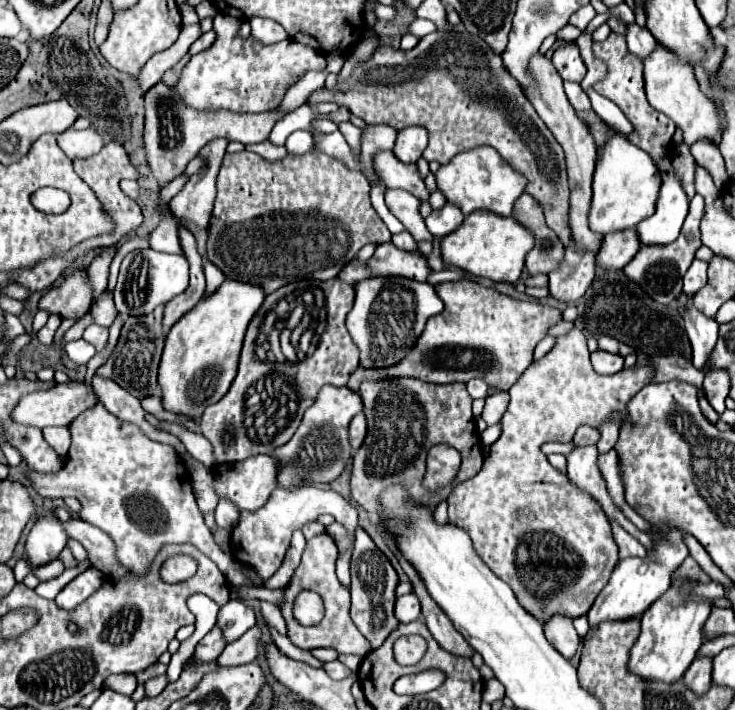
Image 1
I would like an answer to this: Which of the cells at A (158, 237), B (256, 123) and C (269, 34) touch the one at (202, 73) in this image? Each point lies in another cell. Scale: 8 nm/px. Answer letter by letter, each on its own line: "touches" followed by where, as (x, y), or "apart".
A: apart
B: touches (217, 111)
C: touches (266, 44)

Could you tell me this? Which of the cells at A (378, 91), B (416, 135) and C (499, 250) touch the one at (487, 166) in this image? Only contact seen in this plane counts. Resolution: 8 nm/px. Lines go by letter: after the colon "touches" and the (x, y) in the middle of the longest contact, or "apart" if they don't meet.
A: touches (500, 155)
B: apart
C: touches (489, 210)

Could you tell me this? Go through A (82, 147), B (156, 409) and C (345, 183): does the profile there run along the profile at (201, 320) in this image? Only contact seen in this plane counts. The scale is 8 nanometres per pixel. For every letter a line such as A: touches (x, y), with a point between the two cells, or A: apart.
A: apart
B: touches (170, 410)
C: touches (250, 282)

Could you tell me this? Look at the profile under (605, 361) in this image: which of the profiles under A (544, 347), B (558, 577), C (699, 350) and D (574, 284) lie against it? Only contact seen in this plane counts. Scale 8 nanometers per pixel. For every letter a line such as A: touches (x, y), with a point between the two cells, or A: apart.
A: apart
B: touches (601, 373)
C: apart
D: apart

